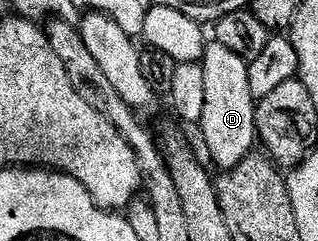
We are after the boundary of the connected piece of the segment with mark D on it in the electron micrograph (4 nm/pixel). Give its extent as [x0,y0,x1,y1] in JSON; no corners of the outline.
[199,40,258,171]

